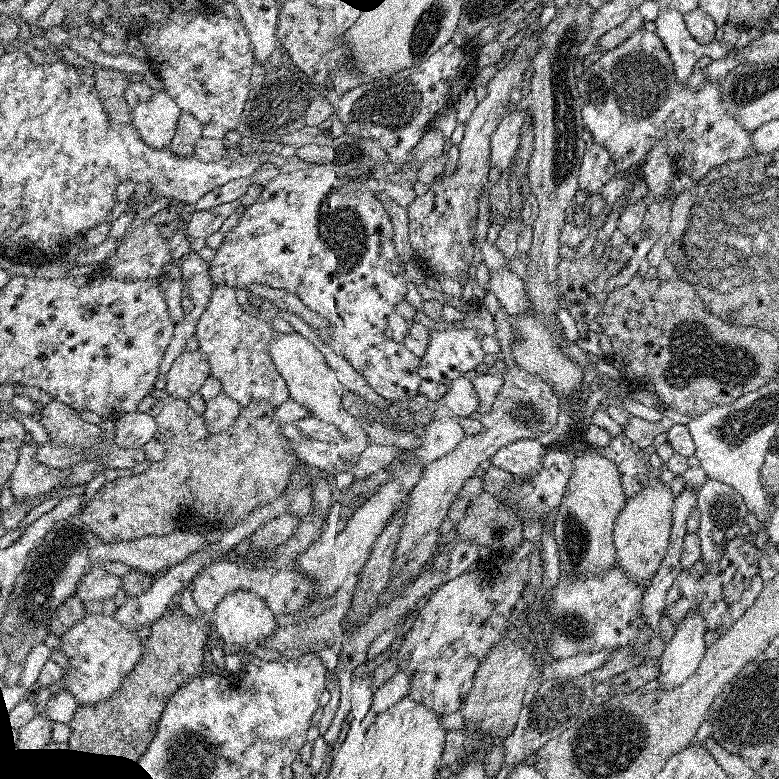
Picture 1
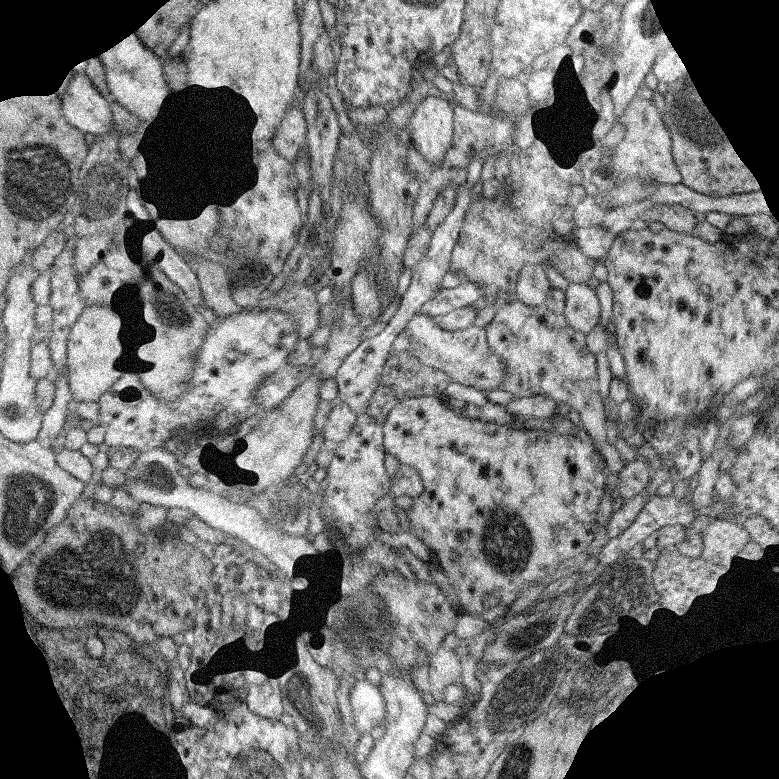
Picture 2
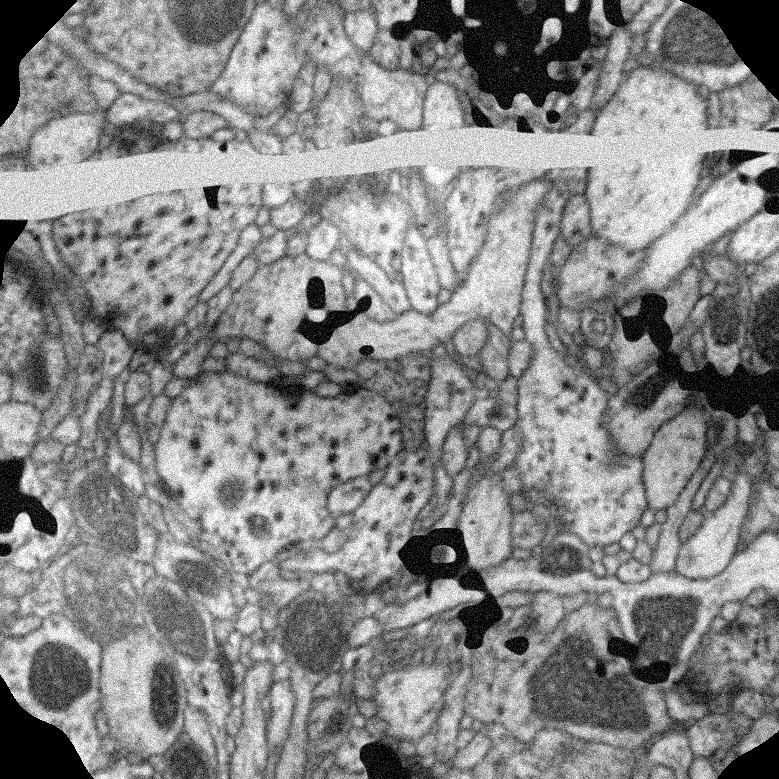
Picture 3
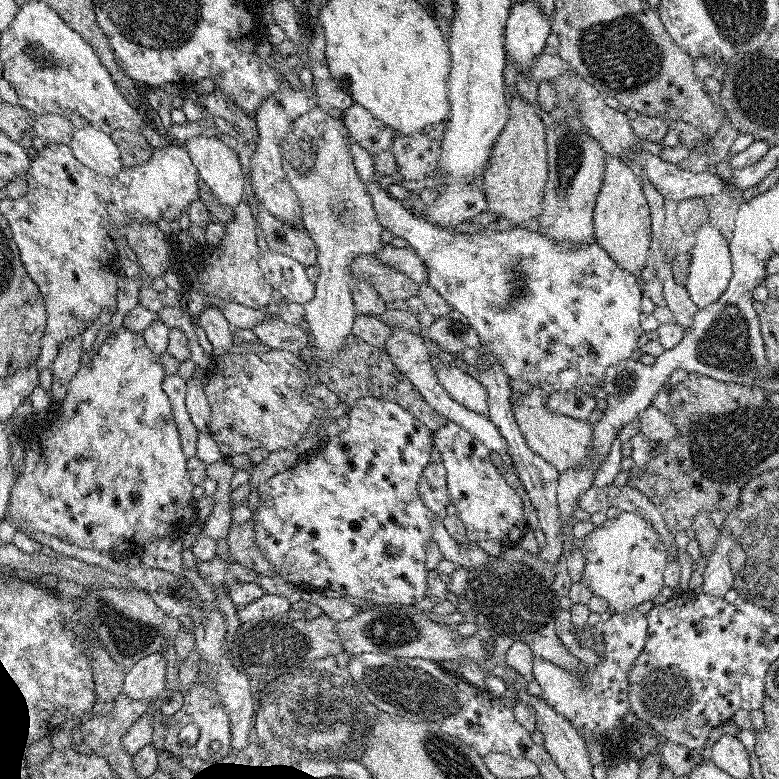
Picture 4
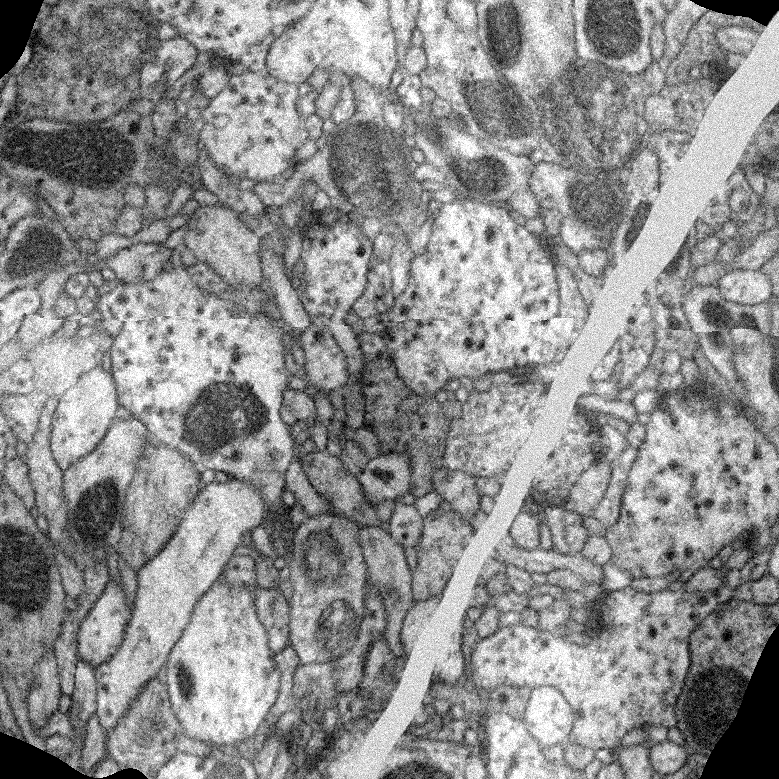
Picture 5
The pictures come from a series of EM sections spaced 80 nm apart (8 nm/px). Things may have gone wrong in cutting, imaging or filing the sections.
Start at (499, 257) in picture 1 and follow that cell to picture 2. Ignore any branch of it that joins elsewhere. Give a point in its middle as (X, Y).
(153, 480)

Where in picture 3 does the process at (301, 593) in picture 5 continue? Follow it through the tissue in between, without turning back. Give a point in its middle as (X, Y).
(491, 292)

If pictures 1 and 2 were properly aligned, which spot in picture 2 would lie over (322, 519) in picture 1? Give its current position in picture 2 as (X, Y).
(410, 246)

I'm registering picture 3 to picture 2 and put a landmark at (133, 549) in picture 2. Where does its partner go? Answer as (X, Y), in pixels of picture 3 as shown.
(549, 641)

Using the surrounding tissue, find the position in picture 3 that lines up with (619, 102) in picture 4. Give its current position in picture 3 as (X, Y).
(752, 360)

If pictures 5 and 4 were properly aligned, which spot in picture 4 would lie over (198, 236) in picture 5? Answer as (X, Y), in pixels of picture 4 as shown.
(605, 441)

